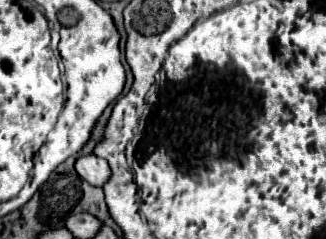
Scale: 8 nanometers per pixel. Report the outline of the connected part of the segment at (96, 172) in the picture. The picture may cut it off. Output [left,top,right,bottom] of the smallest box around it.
[76,154,110,186]

